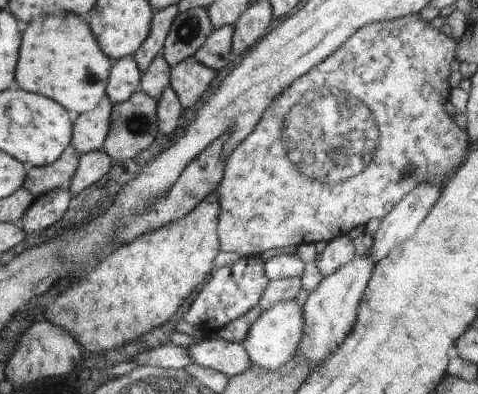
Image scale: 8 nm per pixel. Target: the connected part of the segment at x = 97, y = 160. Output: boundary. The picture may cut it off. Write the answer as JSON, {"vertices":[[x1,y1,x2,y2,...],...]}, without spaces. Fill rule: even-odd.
{"vertices":[[105,149,84,153,78,172,69,184,73,195,79,195,87,188,100,182,114,168,116,162]]}

